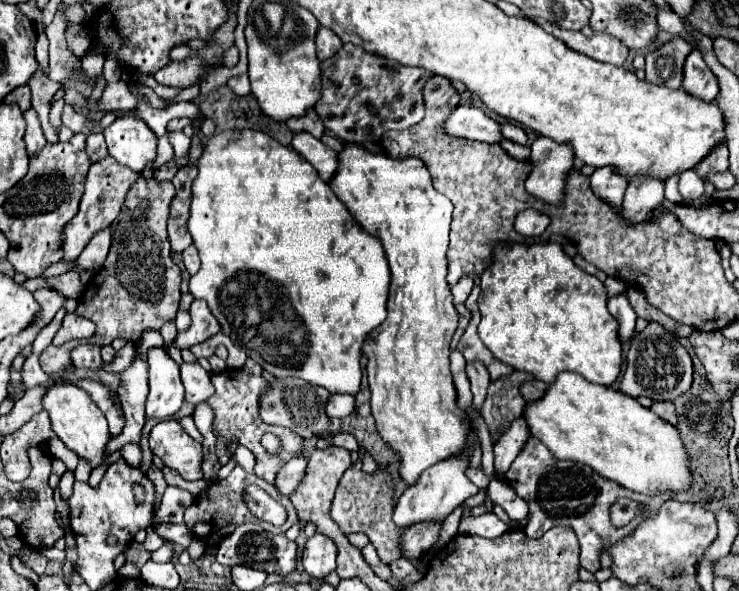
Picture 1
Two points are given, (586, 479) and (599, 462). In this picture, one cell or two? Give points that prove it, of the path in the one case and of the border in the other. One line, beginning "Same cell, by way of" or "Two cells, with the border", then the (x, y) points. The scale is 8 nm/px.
Two cells, with the border (555, 456), (561, 461), (571, 460), (572, 462), (589, 466), (596, 474), (603, 476), (606, 480), (616, 482), (616, 484), (628, 490)

